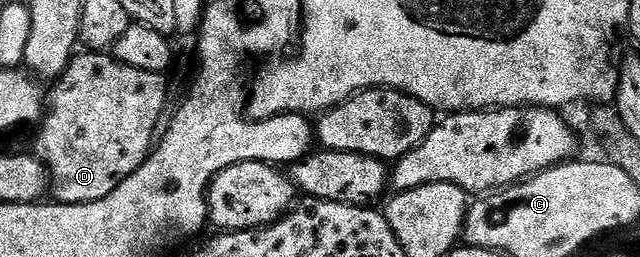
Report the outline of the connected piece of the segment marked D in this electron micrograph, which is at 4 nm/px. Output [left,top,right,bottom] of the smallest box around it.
[34,50,168,203]

